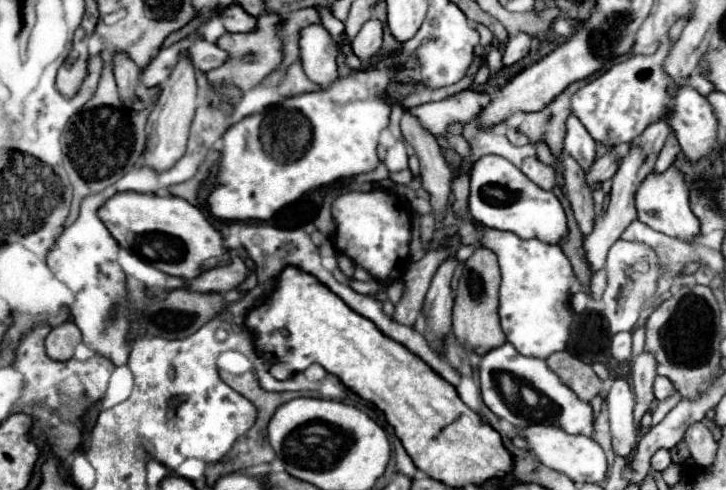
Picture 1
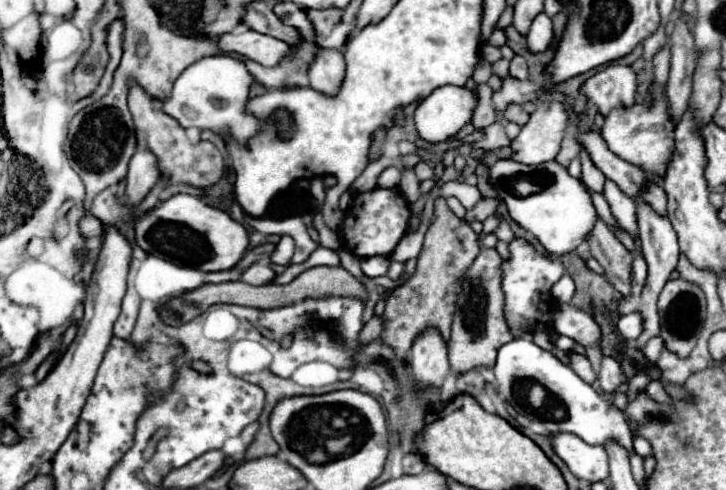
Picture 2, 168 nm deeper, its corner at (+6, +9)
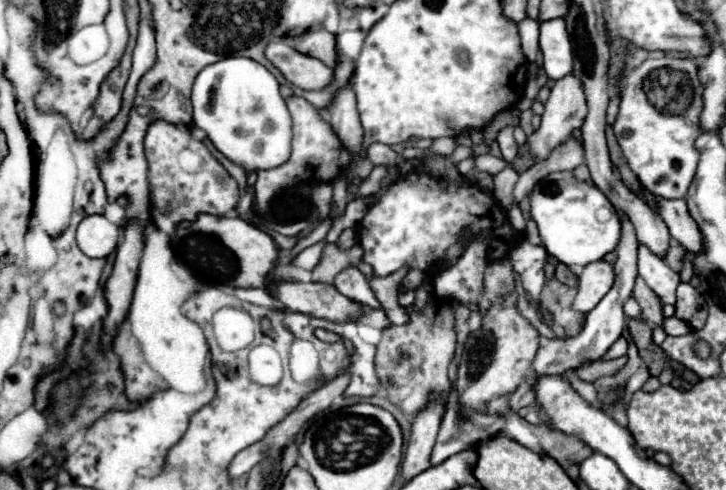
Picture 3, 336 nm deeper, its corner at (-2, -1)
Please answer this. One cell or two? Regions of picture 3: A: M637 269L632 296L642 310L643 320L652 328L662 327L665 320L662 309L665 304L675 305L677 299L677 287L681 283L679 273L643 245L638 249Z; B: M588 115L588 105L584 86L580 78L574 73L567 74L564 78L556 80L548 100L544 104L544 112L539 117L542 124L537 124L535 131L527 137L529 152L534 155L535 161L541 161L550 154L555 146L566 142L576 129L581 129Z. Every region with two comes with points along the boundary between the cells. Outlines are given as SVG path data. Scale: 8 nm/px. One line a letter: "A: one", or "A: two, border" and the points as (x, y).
A: two, border (639, 274), (643, 281), (665, 303)
B: one

